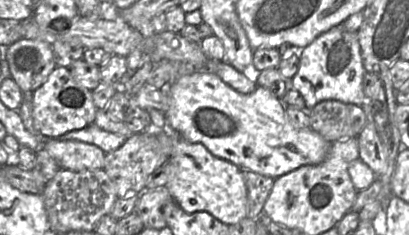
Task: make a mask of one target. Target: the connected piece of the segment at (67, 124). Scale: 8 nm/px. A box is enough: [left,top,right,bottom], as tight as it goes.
[32,66,97,138]

